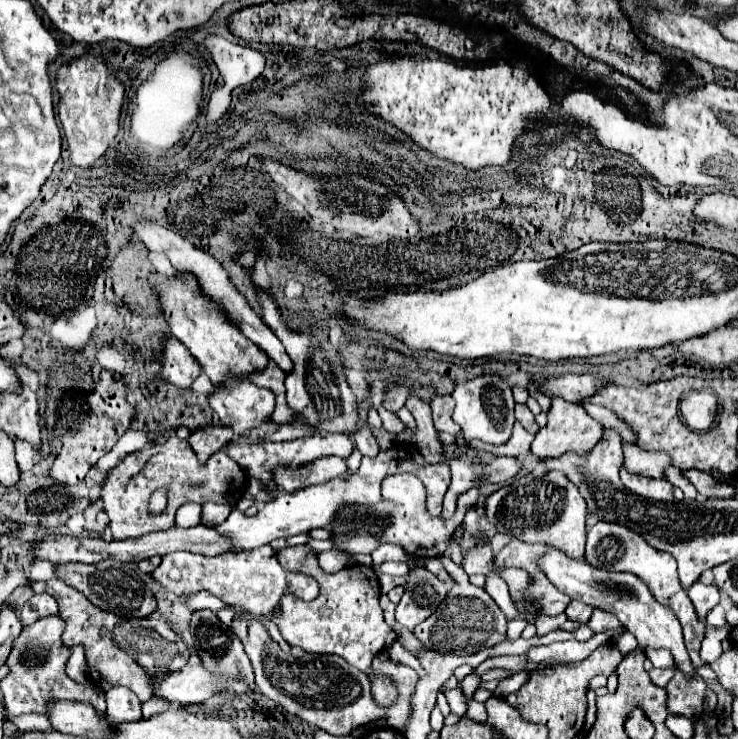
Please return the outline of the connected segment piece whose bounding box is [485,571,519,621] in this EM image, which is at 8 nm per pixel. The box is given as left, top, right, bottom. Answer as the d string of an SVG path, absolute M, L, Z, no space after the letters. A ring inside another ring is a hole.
M491 571L485 579L485 591L495 599L495 603L503 609L507 621L511 619L517 619L519 617L519 611L515 607L515 603L511 601L509 597L509 589L507 589L507 583L503 581L503 577L497 573L497 571Z

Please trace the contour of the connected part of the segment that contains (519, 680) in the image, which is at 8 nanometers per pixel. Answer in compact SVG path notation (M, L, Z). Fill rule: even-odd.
M525 671L519 673L514 673L510 677L503 679L499 682L499 685L493 691L495 697L502 696L507 697L507 695L518 691L521 686L527 682L529 674Z

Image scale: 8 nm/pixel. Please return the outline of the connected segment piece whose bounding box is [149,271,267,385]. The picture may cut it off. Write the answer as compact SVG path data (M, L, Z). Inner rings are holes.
M177 271L173 275L153 273L149 275L149 285L159 295L169 331L188 347L213 385L219 385L229 375L243 377L243 375L249 375L251 371L265 369L267 355L263 355L263 351L259 351L259 347L255 347L255 343L251 343L239 331L239 325L231 321L231 317L227 315L227 311L223 311L219 303L213 303L213 299L207 299L195 275L183 275L183 271Z

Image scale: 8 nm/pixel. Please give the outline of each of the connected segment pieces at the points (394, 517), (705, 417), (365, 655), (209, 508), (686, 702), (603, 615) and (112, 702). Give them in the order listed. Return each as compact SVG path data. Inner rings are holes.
M395 473L385 478L381 493L385 501L379 505L379 511L377 507L347 507L339 511L335 523L327 527L329 531L333 531L333 541L337 543L337 549L371 555L379 545L391 543L399 545L407 555L417 559L439 557L449 547L449 537L463 521L465 511L475 507L479 499L479 487L465 491L457 499L457 513L451 519L443 519L429 515L429 511L425 509L425 489L421 485L421 479L411 473Z
M695 391L681 397L681 417L695 431L707 431L717 415L717 399L711 391Z
M309 545L281 549L277 551L277 561L291 571L313 575L321 585L321 593L315 601L307 603L293 595L283 595L279 611L271 613L287 643L303 647L309 653L341 655L349 665L369 673L373 655L395 641L395 631L387 627L379 607L379 581L375 571L367 565L353 565L337 573L325 573L317 563L317 553Z
M205 503L201 511L201 523L203 525L219 525L229 515L231 507L219 505L219 503Z
M675 671L673 679L667 683L667 707L669 713L681 713L695 721L701 715L701 705L705 699L705 681L701 675L683 675Z
M593 611L589 623L587 623L595 633L601 633L601 631L615 630L622 626L620 621L611 613L607 611Z
M115 687L105 693L107 699L107 719L111 723L127 723L141 719L141 701L127 687Z

